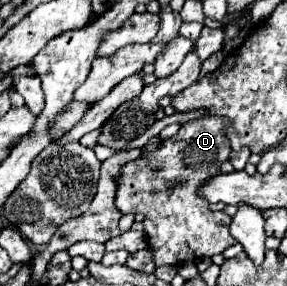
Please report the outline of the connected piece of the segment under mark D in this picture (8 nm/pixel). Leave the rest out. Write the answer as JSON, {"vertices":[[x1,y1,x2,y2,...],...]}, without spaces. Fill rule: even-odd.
{"vertices":[[208,115,182,125,174,137,160,141,154,151,126,163,116,177,116,207,120,213,144,215,148,247,154,253,156,265,198,261,202,257,224,253,236,243,228,233,230,217,224,211,212,211,206,199,198,195,200,187,210,177,218,175,220,165,230,157,232,149,226,129,228,119,220,115],[168,181,176,181,176,185,170,189]]}

